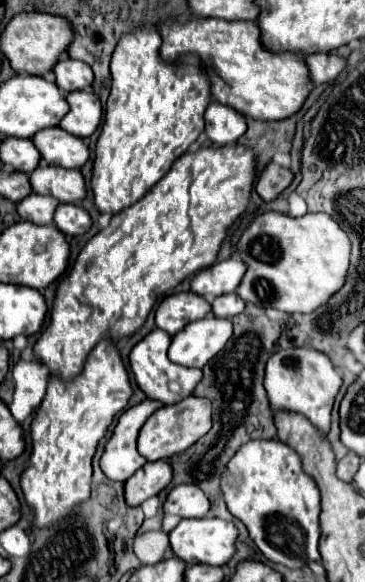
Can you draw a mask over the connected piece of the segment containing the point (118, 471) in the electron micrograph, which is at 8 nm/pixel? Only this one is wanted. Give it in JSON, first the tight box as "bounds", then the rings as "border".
{"bounds":[101,398,163,482],"border":[[[151,398],[143,400],[137,406],[131,406],[127,412],[119,416],[119,422],[109,438],[105,452],[101,456],[101,470],[109,480],[125,482],[133,476],[147,460],[137,452],[137,436],[147,418],[159,410],[163,402],[155,402]]]}

